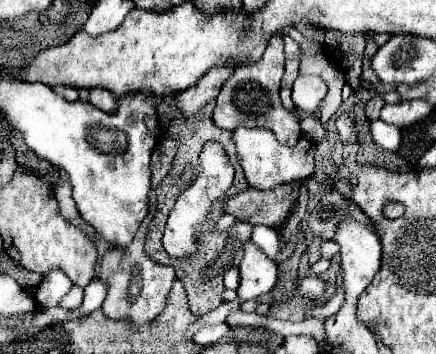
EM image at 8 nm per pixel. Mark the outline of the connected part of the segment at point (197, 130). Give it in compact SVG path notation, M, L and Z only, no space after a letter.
M163 97L161 103L157 105L157 109L159 109L159 119L165 119L165 125L169 125L167 131L173 131L173 135L181 135L181 145L179 145L179 151L177 151L177 155L175 155L175 163L173 163L173 165L181 165L181 149L183 149L183 151L201 151L201 147L203 147L203 143L205 143L207 139L217 139L217 141L223 145L225 155L231 159L231 163L233 163L233 167L235 167L235 181L233 181L233 187L229 189L227 197L233 197L233 195L237 195L239 191L245 191L245 189L249 187L249 183L245 181L243 169L241 169L241 165L239 165L239 161L237 161L237 157L235 157L235 145L233 145L233 141L231 141L231 131L225 131L225 129L215 127L215 123L213 123L213 119L211 119L211 113L213 113L213 109L215 109L215 101L209 101L209 103L207 103L197 115L193 115L193 117L183 117L183 115L177 111L177 107L175 107L175 99L173 99L173 97Z

